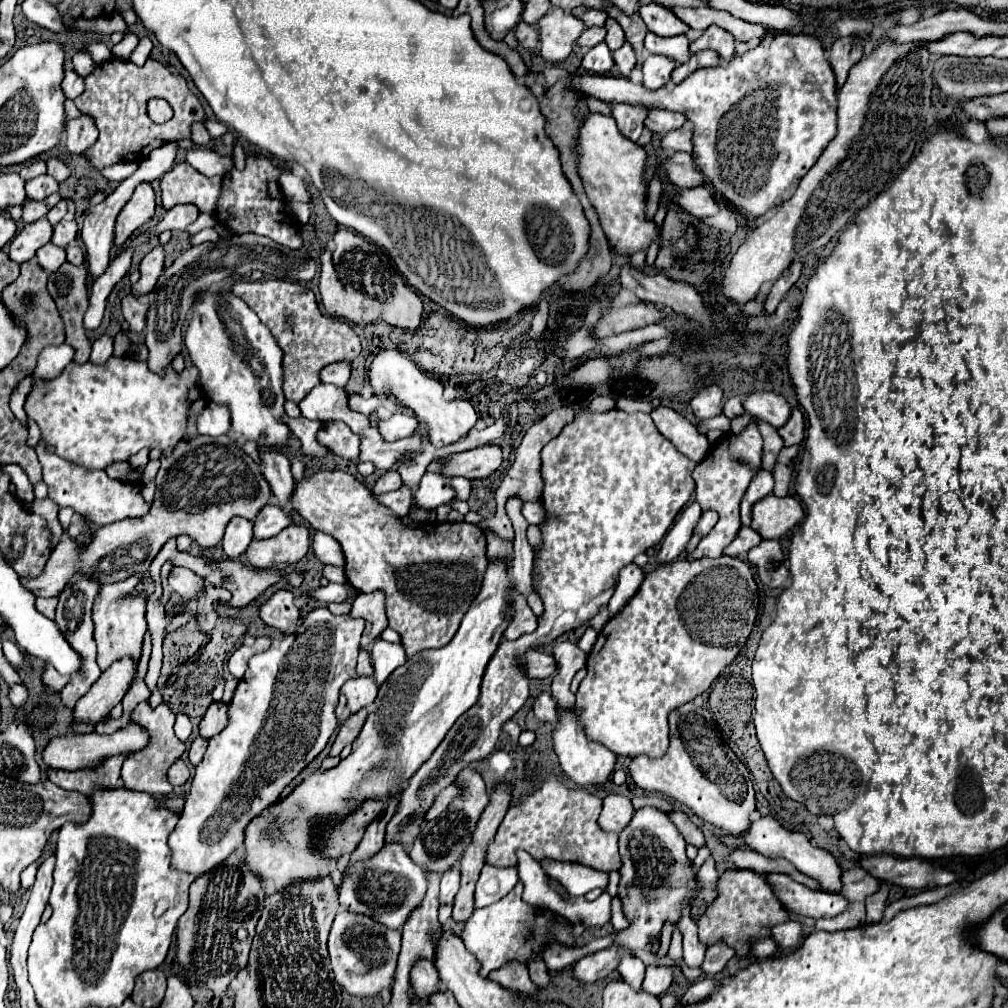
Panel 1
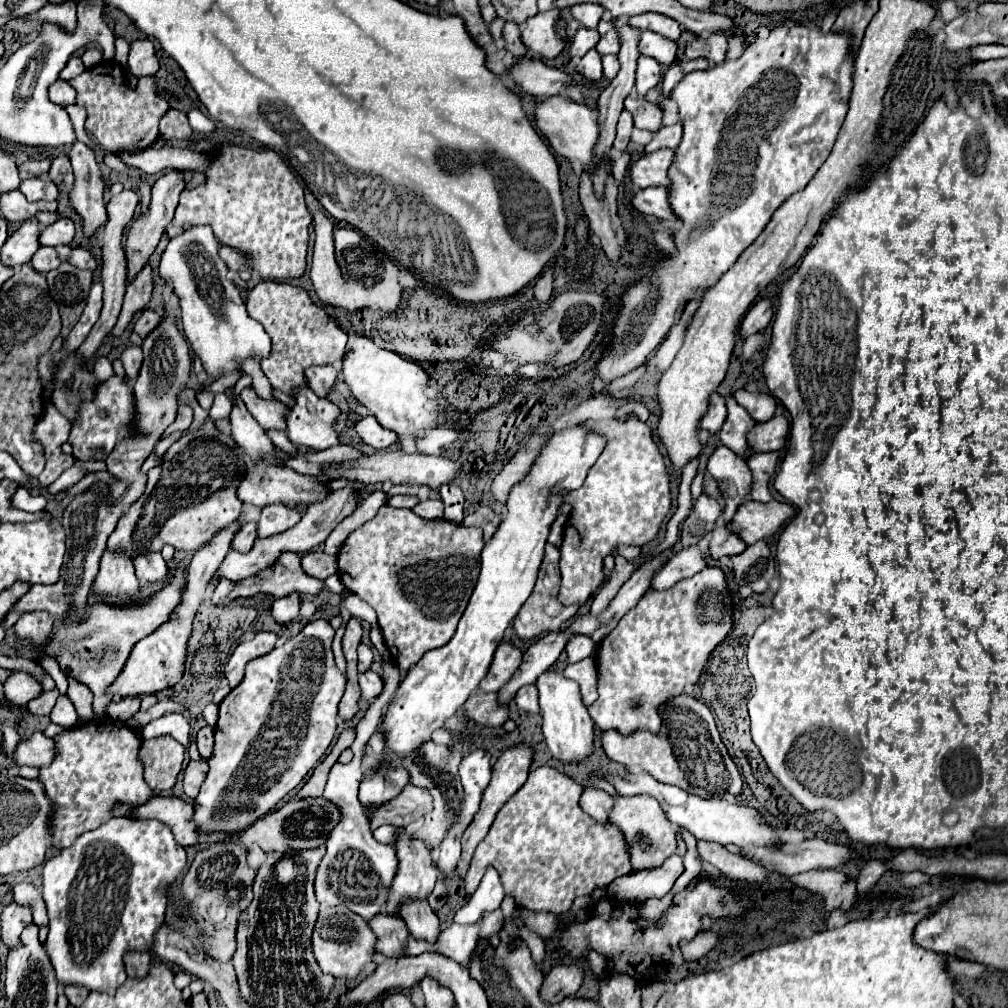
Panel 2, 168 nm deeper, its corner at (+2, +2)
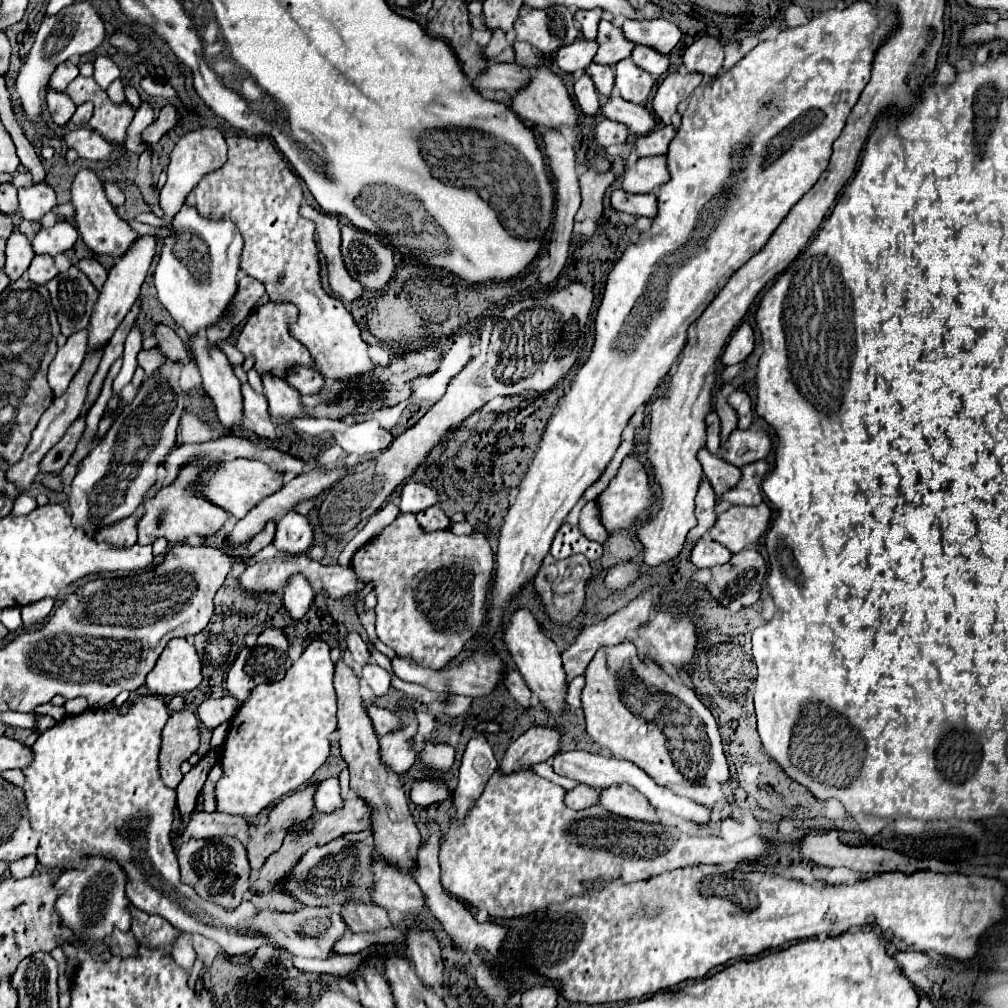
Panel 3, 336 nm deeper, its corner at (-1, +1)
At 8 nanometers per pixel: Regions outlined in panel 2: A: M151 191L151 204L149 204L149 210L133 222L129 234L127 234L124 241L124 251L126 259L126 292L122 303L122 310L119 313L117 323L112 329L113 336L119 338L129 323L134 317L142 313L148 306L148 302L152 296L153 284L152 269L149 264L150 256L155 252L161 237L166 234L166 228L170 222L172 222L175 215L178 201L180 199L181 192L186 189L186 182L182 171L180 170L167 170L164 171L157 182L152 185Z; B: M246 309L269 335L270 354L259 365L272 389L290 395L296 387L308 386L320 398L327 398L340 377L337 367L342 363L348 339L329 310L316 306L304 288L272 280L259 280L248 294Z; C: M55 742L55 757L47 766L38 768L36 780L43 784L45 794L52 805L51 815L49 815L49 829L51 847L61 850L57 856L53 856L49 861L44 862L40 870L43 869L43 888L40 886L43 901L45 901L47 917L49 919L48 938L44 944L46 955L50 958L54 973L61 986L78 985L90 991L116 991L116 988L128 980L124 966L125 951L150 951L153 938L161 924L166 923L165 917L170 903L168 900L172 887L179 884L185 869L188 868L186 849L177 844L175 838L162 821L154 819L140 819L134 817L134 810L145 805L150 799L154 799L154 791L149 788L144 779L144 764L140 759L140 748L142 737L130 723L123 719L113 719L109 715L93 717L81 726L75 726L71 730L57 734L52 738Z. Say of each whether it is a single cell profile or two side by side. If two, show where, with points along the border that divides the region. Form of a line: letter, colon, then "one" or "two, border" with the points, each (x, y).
A: two, border (148, 263), (136, 274), (127, 283)
B: two, border (337, 366), (333, 364), (309, 366), (303, 372), (307, 385)
C: two, border (133, 817), (110, 817), (103, 823), (79, 835), (67, 847), (61, 850)

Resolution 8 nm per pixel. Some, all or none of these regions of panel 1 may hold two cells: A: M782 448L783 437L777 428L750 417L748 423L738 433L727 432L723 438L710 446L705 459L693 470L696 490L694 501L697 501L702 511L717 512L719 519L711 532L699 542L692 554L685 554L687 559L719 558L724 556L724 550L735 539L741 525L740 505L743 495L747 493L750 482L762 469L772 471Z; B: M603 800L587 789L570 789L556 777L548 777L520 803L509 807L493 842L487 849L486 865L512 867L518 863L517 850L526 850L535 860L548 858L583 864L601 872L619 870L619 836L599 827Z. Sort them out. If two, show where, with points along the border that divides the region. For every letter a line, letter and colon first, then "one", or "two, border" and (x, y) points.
A: two, border (758, 421), (758, 429), (763, 440), (762, 468)
B: one

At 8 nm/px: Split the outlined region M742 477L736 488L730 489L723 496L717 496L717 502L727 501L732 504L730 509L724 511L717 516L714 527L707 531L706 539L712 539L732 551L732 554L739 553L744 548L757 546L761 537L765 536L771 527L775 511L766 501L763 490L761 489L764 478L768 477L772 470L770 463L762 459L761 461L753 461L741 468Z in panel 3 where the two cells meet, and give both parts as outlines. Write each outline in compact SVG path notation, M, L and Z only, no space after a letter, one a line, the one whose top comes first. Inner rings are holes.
M764 459L753 461L744 465L741 470L742 477L739 485L724 493L723 496L717 496L717 502L727 501L732 505L756 506L766 501L761 486L764 478L768 477L772 470L770 463Z
M768 501L756 506L732 505L730 509L717 516L714 527L707 531L706 539L712 539L732 551L732 554L739 553L744 548L757 546L761 537L765 536L771 527L775 511Z

